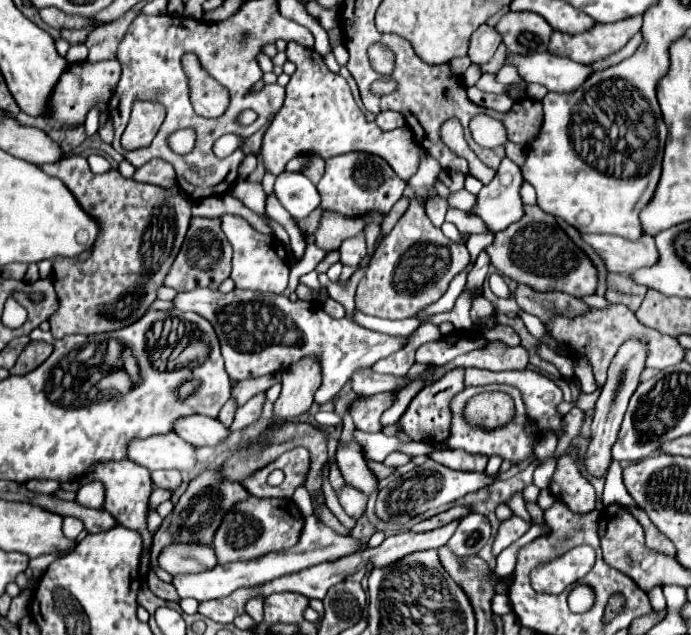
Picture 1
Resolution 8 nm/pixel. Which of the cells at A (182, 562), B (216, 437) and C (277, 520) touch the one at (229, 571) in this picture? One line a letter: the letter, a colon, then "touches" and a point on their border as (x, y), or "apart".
A: touches (196, 573)
B: apart
C: touches (268, 552)

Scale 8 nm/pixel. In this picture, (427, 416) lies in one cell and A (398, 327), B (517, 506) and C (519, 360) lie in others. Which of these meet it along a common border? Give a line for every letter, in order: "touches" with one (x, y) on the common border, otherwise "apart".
A: apart
B: apart
C: touches (457, 367)

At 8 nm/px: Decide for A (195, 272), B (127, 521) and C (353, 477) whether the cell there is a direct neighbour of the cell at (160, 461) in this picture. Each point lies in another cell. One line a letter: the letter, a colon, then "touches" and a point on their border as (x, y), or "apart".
A: apart
B: touches (139, 464)
C: apart

